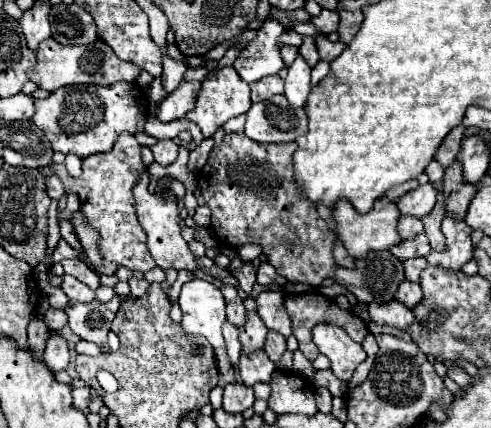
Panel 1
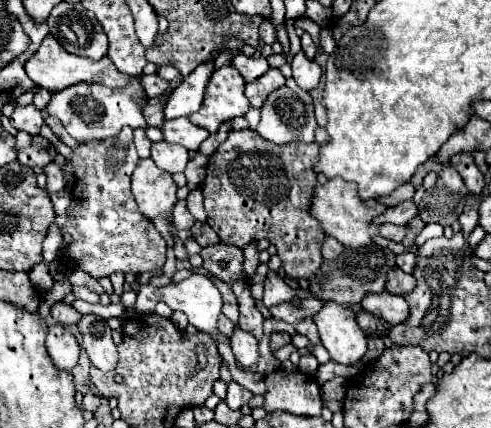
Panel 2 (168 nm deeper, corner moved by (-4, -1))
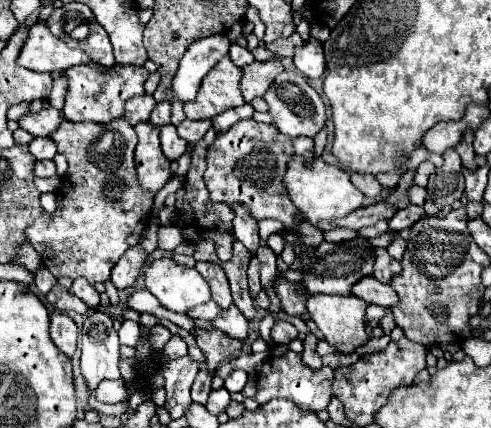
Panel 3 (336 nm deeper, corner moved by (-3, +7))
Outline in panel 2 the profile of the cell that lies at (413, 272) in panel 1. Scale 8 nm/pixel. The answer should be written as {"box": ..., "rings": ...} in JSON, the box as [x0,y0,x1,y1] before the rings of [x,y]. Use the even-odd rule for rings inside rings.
{"box":[396,250,416,274],"rings":[[[406,250],[406,252],[402,252],[402,254],[396,256],[396,264],[398,264],[400,270],[412,274],[412,272],[414,272],[414,266],[416,266],[416,256]]]}

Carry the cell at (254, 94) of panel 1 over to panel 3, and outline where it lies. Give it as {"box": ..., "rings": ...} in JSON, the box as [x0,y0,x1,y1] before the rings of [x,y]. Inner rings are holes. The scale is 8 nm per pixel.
{"box":[239,58,283,102],"rings":[[[279,58],[243,66],[243,78],[239,82],[239,88],[241,88],[245,102],[251,102],[251,100],[263,96],[267,92],[267,88],[273,84],[275,76],[281,72],[283,72],[283,64]]]}

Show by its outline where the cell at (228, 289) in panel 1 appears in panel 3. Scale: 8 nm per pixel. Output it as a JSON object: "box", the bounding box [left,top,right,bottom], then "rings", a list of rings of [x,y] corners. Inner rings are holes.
{"box":[195,262,231,308],"rings":[[[197,262],[195,268],[207,280],[207,284],[211,288],[211,298],[221,308],[229,308],[231,306],[231,290],[229,290],[229,282],[227,282],[223,268],[213,262]]]}

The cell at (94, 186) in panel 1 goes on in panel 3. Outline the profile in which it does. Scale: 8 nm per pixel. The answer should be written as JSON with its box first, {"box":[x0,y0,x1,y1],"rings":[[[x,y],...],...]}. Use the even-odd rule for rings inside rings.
{"box":[27,118,155,284],"rings":[[[119,118],[113,120],[111,124],[63,122],[51,134],[51,140],[57,144],[59,152],[67,158],[69,168],[63,176],[61,188],[57,190],[57,210],[53,214],[43,212],[43,216],[39,216],[35,224],[27,226],[27,240],[41,254],[43,266],[55,278],[69,276],[75,280],[83,276],[91,284],[105,282],[111,274],[111,268],[123,256],[123,252],[139,244],[155,198],[151,196],[151,192],[143,192],[143,188],[139,188],[139,180],[135,176],[133,150],[137,146],[137,134],[125,118]]]}

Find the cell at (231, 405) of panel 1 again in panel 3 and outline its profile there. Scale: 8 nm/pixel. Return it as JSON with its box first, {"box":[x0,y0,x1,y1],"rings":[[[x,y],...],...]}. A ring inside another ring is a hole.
{"box":[225,370,247,392],"rings":[[[233,370],[233,372],[225,378],[225,388],[227,388],[229,392],[241,392],[243,386],[245,386],[245,382],[247,382],[247,372],[243,372],[243,370]]]}

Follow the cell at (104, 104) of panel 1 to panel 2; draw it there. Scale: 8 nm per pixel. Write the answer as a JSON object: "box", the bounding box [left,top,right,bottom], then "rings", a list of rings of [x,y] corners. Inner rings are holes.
{"box":[44,78,148,144],"rings":[[[132,78],[126,88],[108,88],[102,84],[74,84],[52,94],[52,100],[44,108],[48,116],[58,118],[66,132],[80,144],[90,140],[106,140],[116,136],[124,126],[148,128],[142,114],[142,100],[148,100],[140,78]]]}

